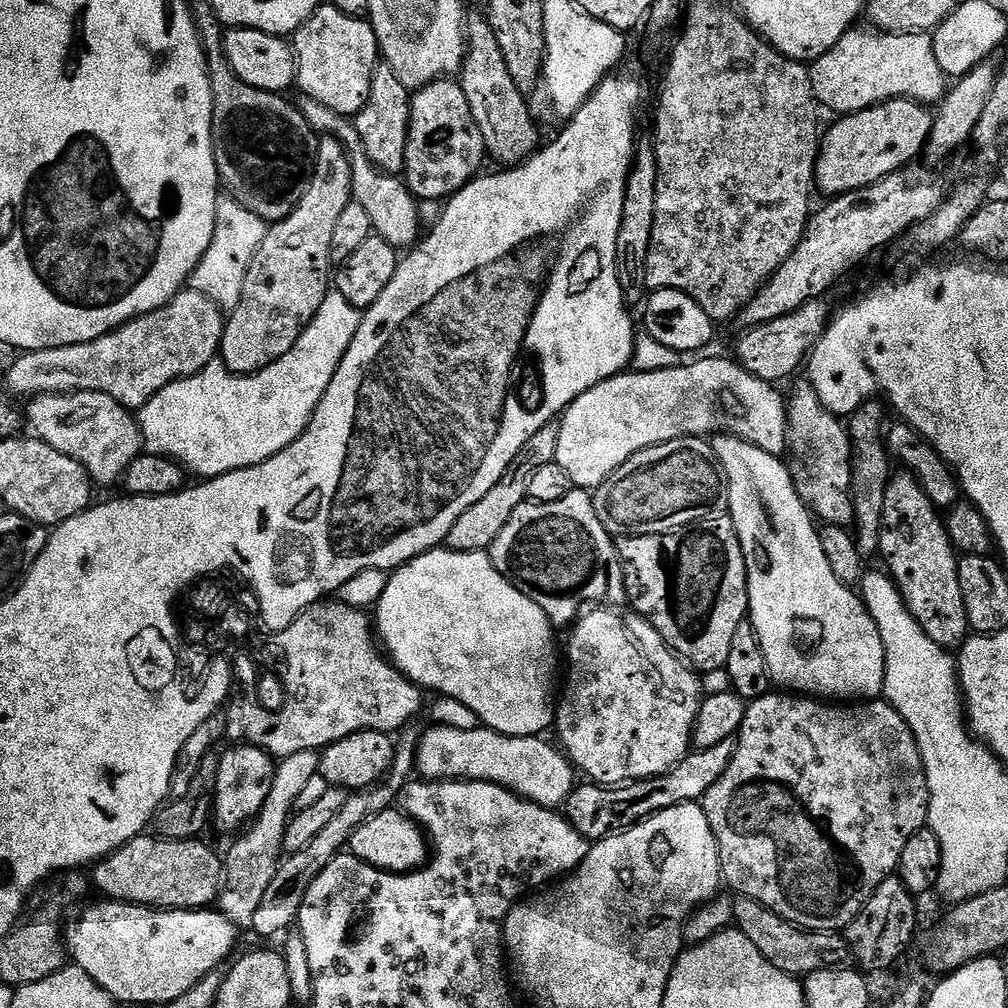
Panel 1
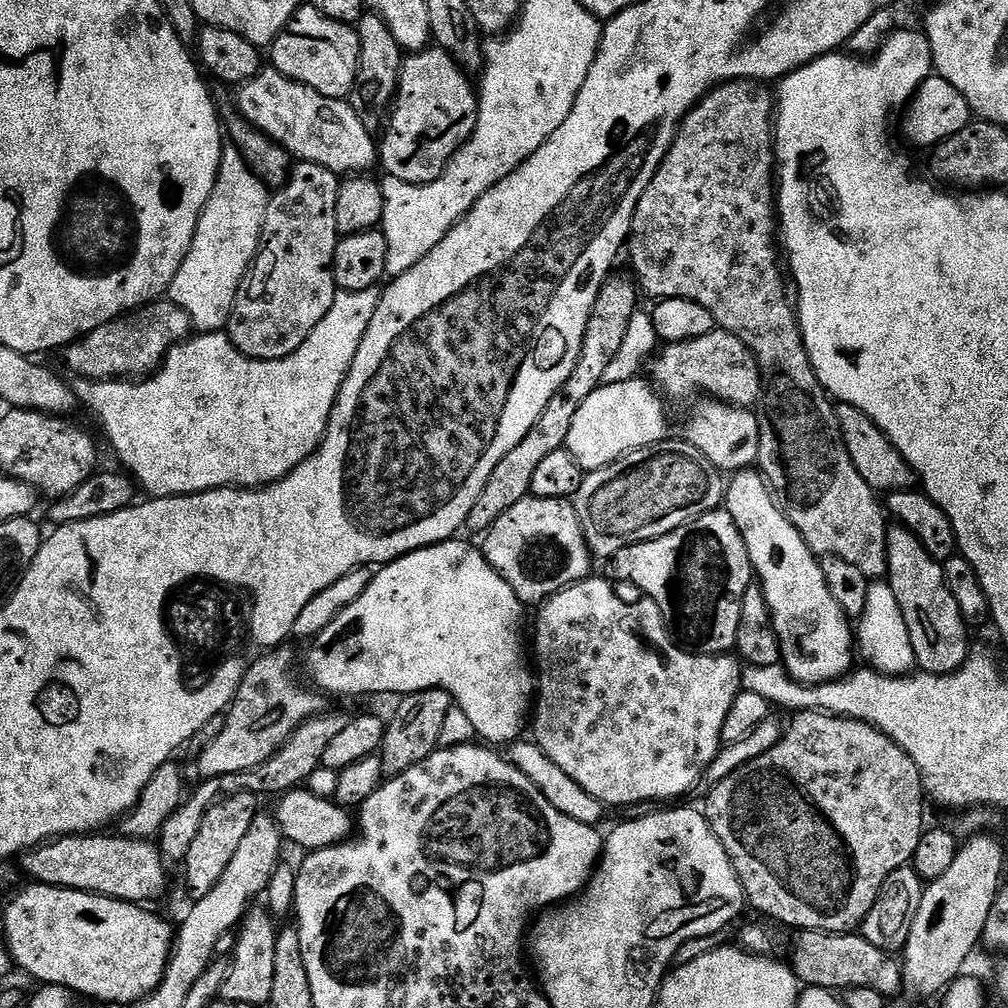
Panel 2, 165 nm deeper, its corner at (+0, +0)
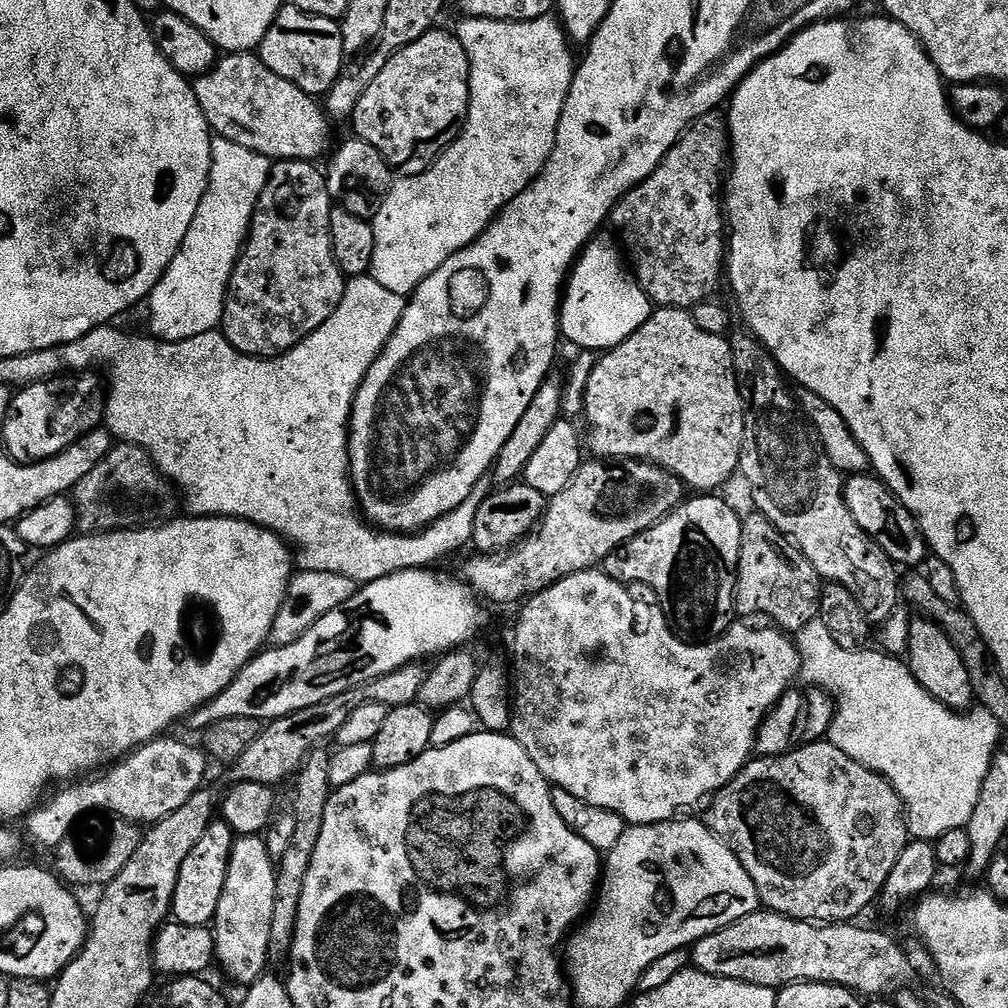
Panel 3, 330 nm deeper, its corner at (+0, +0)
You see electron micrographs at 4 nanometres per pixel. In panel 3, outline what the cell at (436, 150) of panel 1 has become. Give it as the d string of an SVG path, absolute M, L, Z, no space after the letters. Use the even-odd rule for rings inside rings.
M433 30L422 34L418 42L410 42L401 52L391 53L380 73L367 81L362 98L350 118L359 139L370 142L382 158L400 176L417 176L444 153L460 136L470 110L470 62L462 42L451 31Z

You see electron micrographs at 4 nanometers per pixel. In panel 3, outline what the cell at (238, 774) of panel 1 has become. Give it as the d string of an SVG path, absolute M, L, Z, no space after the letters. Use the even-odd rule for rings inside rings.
M216 818L198 844L182 862L174 890L171 919L186 926L208 926L216 919L218 901L222 898L222 886L226 886L228 863L234 843L232 827L223 818Z

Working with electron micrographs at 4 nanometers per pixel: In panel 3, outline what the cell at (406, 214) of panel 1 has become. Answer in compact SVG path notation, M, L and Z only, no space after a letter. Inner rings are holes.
M247 52L221 55L209 72L195 77L194 87L198 106L202 106L202 114L206 114L206 122L216 136L226 138L230 142L238 142L238 146L246 146L246 150L254 150L273 162L281 160L316 162L324 151L325 153L329 151L328 139L332 136L333 125L326 115L325 105L317 97L294 86L294 82L278 78L278 74L274 74L274 70L265 66L259 55Z

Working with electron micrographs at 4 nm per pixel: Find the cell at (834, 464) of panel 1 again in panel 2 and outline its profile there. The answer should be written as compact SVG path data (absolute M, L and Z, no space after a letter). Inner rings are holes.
M729 80L727 84L719 84L707 96L703 96L685 116L672 145L664 160L658 166L650 186L638 198L638 206L634 210L632 229L628 235L626 256L632 259L631 271L634 279L645 297L653 296L656 302L687 302L697 304L708 311L713 318L717 329L737 336L748 349L756 356L760 367L760 402L755 405L756 421L758 422L758 458L756 464L761 476L768 482L776 503L784 511L784 517L796 527L798 534L810 546L810 550L817 557L833 556L842 558L842 562L850 562L866 574L869 581L876 582L888 574L888 530L889 521L886 519L885 509L878 501L878 493L870 486L866 486L862 474L854 470L854 462L850 462L850 450L846 450L846 442L842 438L840 423L836 417L836 404L826 389L818 382L814 366L808 357L804 339L800 333L798 313L790 299L790 288L786 283L786 272L782 267L782 252L778 247L778 213L776 211L776 198L774 195L774 165L776 154L774 151L774 96L767 92L763 83L755 80Z

